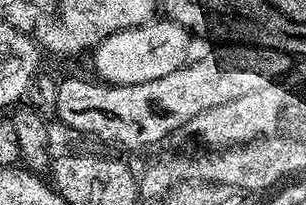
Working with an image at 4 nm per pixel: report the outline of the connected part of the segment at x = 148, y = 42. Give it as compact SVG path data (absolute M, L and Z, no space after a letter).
M155 18L148 24L125 28L112 33L93 48L93 75L104 84L153 82L156 78L164 78L164 74L172 74L172 70L181 68L191 59L190 40L191 33L184 26L165 18Z

